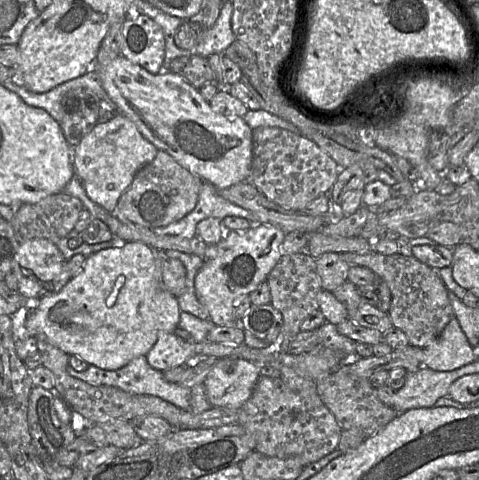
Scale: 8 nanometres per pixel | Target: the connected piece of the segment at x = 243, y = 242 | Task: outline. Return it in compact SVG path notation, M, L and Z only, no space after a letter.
M253 223L251 228L231 231L218 244L207 247L203 266L195 277L195 293L209 312L210 321L219 326L239 325L235 318L235 304L266 281L268 274L282 257L280 248L285 234L271 224Z

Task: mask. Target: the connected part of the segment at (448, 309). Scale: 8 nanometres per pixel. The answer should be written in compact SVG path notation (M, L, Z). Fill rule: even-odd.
M372 251L368 254L342 253L340 258L350 266L369 268L386 282L391 291L388 313L392 324L406 334L411 346L424 349L455 317L448 289L438 275L438 270L430 268L414 256L404 256L400 253L383 255Z

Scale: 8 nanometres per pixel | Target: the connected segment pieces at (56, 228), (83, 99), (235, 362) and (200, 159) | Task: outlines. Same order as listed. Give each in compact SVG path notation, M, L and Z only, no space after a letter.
M60 192L34 204L23 204L10 223L20 244L44 238L57 245L74 229L84 208L80 199Z
M88 88L65 93L61 100L62 119L59 125L71 147L76 147L99 123L100 104L99 97Z
M217 359L203 384L213 407L240 409L251 397L260 376L259 366L241 359Z
M120 55L110 63L99 66L98 71L102 86L117 106L118 111L133 121L140 133L158 150L167 152L182 167L218 190L248 181L252 165L253 129L242 117L225 116L214 112L209 102L202 97L199 89L169 69L152 74Z

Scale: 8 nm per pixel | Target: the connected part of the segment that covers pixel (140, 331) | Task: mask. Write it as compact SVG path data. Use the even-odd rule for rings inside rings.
M127 242L122 247L111 247L111 248L103 249L103 250L100 250L100 251L88 256L85 263L83 264L83 267L79 271L79 273L76 276L74 276L73 278L71 278L71 280L59 292L52 294L50 296L41 298L38 301L38 304L36 305L36 307L34 309L28 311L28 314L23 322L23 333L28 334L30 336L45 336L45 338L50 343L52 343L53 345L55 345L56 347L58 347L59 349L64 351L66 354L78 356L82 360L84 360L88 365L94 365L96 367L104 369L104 370L118 370L118 369L126 366L132 359L139 357L139 356L146 356L147 353L150 351L150 349L153 347L153 345L156 343L156 341L158 339L158 335L160 333L174 332L176 330L176 328L179 327L179 319L180 319L179 317L180 317L180 313L181 313L181 310L180 310L178 302L177 302L177 297L175 297L173 294L171 294L164 287L164 285L162 283L160 262L158 261L156 251L157 250L153 249L152 247L150 247L149 245L147 245L143 242Z

